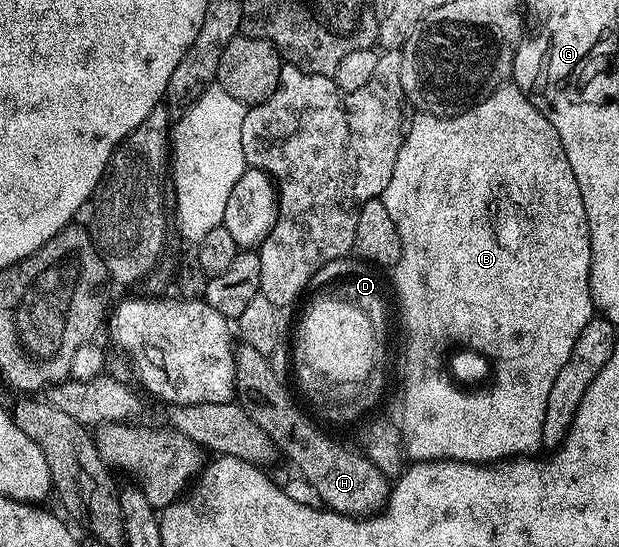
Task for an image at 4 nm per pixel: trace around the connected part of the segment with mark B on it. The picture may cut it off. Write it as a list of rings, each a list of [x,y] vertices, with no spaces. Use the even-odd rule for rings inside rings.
[[[513,82],[503,84],[477,106],[458,116],[433,116],[418,112],[415,117],[405,129],[400,154],[396,158],[396,170],[392,170],[392,182],[388,182],[380,199],[384,206],[388,206],[392,220],[398,222],[403,243],[406,243],[402,264],[398,268],[398,286],[410,326],[412,362],[420,362],[420,394],[436,394],[436,410],[460,410],[460,460],[469,464],[489,464],[518,458],[533,453],[530,451],[542,444],[544,410],[548,410],[548,393],[552,391],[552,382],[556,382],[560,366],[568,362],[568,354],[572,354],[572,346],[576,346],[580,330],[584,330],[584,326],[588,326],[588,322],[596,316],[590,293],[590,231],[584,198],[580,198],[580,182],[576,182],[576,174],[572,174],[572,166],[568,166],[568,154],[564,154],[560,134],[552,130],[552,122],[548,122],[548,118],[544,118],[544,114],[532,106],[529,98]],[[455,346],[474,349],[486,357],[492,369],[487,388],[478,386],[471,390],[456,382],[447,371],[444,361]]]

